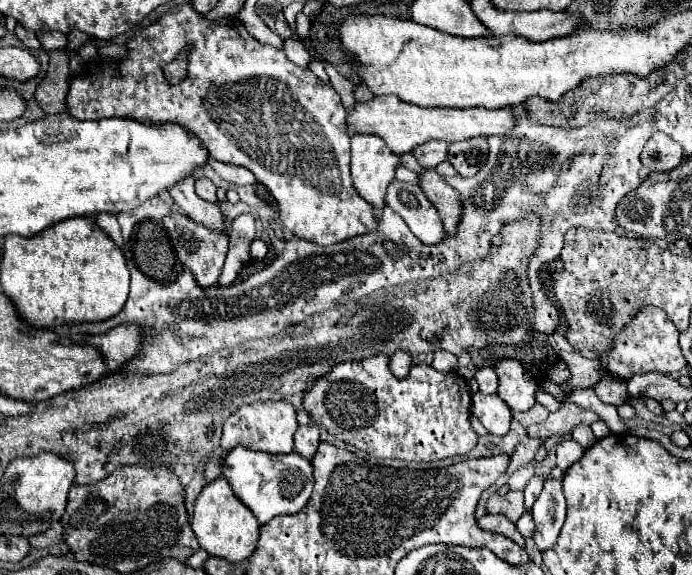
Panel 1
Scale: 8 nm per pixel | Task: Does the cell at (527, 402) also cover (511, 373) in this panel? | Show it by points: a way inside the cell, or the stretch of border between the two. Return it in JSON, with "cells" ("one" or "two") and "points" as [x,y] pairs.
{"cells":"one","points":[[525,391]]}

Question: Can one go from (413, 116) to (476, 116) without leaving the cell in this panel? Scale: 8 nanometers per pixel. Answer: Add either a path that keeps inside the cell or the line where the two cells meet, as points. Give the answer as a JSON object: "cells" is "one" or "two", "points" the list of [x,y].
{"cells":"one","points":[[449,122]]}

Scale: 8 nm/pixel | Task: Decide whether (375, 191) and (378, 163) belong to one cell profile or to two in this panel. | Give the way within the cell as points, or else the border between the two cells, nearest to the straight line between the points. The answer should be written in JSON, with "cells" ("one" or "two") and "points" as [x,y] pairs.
{"cells":"one","points":[[380,175]]}

